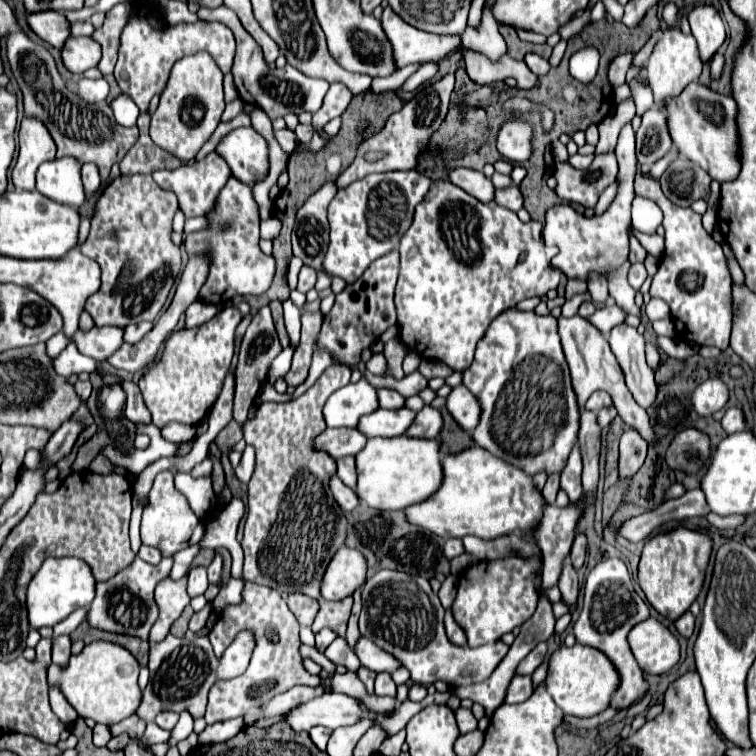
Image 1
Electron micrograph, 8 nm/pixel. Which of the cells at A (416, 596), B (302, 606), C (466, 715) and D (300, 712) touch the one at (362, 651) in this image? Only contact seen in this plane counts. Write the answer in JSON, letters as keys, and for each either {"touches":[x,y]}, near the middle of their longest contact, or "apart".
{"A":{"touches":[382,649]},"B":"apart","C":"apart","D":"apart"}

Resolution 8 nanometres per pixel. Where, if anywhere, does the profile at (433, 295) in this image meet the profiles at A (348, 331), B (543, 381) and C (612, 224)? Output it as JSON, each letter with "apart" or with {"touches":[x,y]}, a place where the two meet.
{"A":{"touches":[395,287]},"B":{"touches":[482,335]},"C":{"touches":[554,265]}}

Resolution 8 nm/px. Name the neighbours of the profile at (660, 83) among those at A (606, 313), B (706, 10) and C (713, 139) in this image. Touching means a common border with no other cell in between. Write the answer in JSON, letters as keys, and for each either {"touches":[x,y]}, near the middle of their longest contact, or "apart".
{"A":"apart","B":{"touches":[697,48]},"C":{"touches":[678,93]}}

